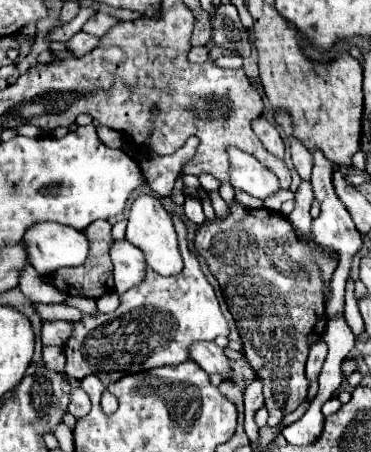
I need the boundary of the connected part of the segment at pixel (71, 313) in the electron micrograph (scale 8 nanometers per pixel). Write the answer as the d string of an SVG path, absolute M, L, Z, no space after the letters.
M34 304L36 312L44 318L44 320L72 320L72 322L78 322L82 320L82 312L74 306L68 306L68 304Z

